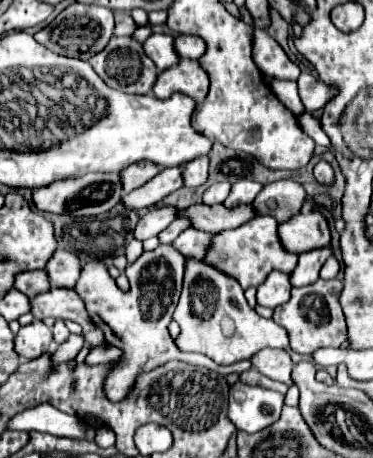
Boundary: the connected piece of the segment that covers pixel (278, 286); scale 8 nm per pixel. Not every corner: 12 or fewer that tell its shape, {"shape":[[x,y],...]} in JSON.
{"shape":[[270,273],[258,305],[276,309],[290,299],[286,273]]}

